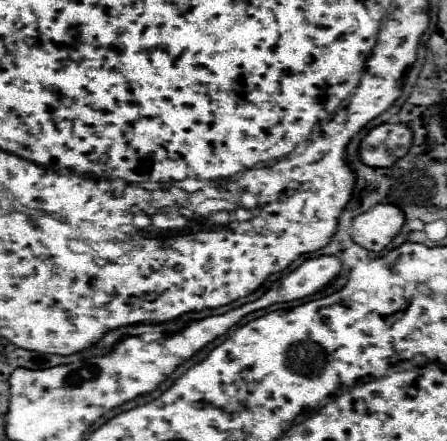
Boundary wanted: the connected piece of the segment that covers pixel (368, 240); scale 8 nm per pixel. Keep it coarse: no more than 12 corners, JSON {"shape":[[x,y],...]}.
{"shape":[[391,203],[353,219],[353,241],[383,251],[405,223]]}

